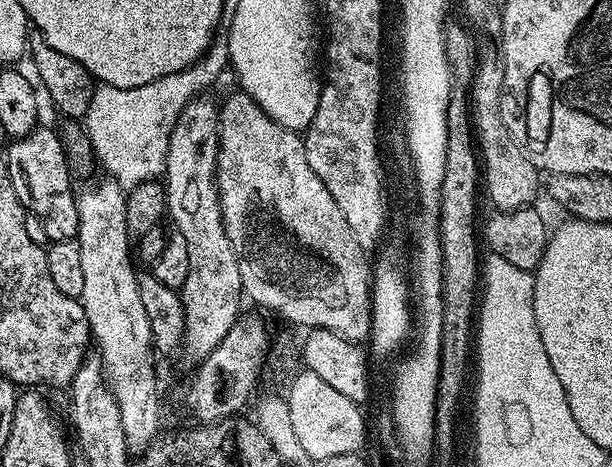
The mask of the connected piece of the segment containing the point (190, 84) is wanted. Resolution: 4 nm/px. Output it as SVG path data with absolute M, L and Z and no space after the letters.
M217 33L209 50L187 69L159 77L135 89L94 86L91 109L87 109L85 114L83 130L96 162L101 162L105 169L104 174L123 189L160 180L165 173L167 145L179 113L183 113L191 100L208 92L205 90L227 71L228 61L229 36Z

